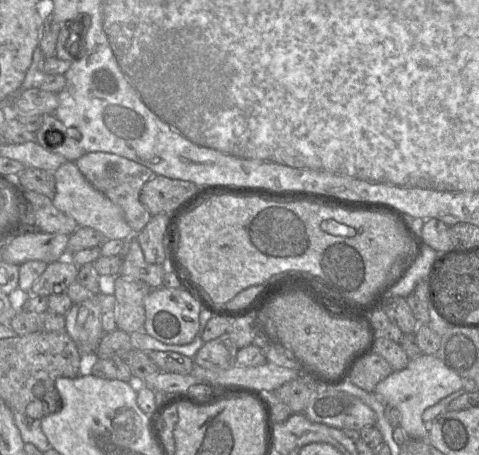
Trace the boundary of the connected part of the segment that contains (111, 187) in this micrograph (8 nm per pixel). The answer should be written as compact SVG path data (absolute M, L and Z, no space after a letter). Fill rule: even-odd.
M88 152L75 161L84 177L114 204L122 208L126 222L135 233L139 233L150 221L152 215L140 200L144 184L154 172L133 160L107 152Z

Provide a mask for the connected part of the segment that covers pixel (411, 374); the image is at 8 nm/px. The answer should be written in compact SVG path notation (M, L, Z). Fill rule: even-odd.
M421 354L411 358L404 369L392 371L376 385L373 393L384 405L392 405L400 411L399 426L408 438L427 439L428 423L422 418L423 412L461 388L462 377L447 367L437 355Z

